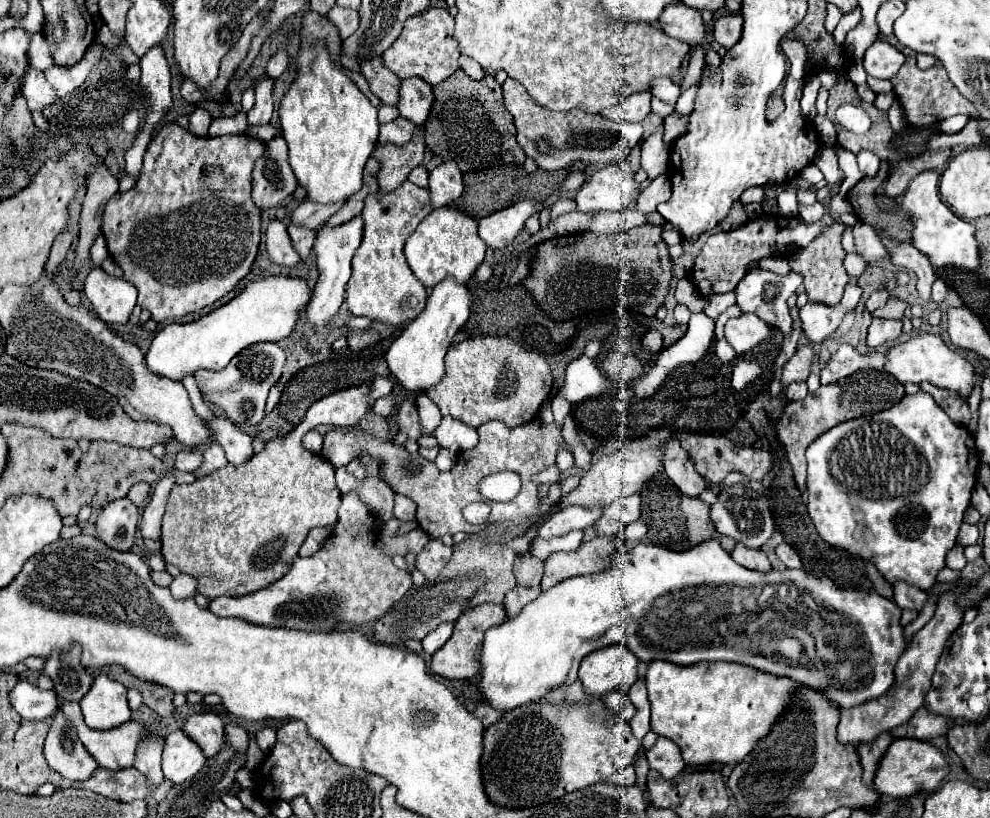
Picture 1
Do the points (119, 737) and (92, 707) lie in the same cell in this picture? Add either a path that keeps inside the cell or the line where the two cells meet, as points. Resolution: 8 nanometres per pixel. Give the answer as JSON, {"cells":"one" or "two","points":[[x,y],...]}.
{"cells":"two","points":[[79,702],[83,721],[91,729],[99,731],[114,729],[132,720]]}

